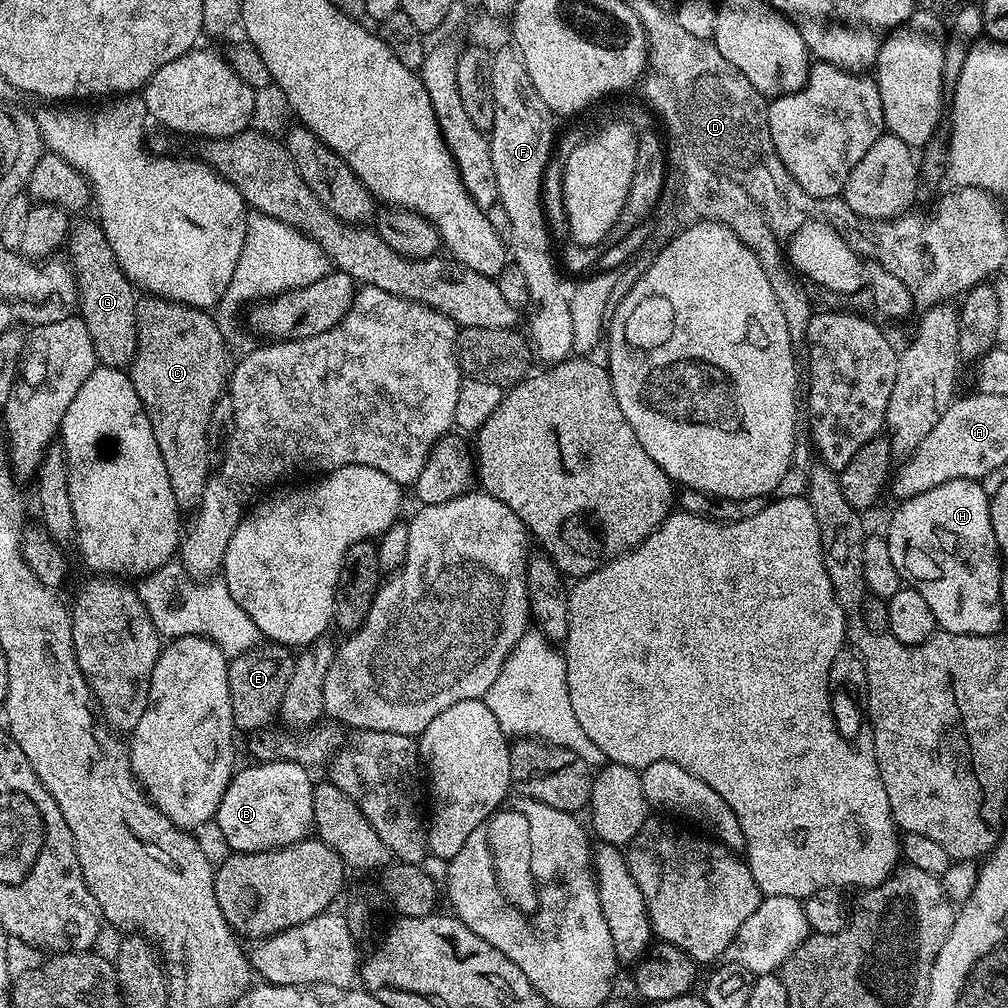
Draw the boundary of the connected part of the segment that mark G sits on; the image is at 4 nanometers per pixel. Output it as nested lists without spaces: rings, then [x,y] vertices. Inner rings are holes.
[[[95,219],[80,220],[71,225],[66,248],[72,251],[70,263],[76,273],[76,285],[80,291],[78,315],[90,330],[90,342],[94,342],[97,361],[106,368],[127,369],[132,363],[138,334],[136,333],[137,289],[122,270],[106,234]]]

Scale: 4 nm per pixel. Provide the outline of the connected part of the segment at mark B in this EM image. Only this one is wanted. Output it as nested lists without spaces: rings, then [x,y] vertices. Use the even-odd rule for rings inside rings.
[[[266,760],[263,762],[252,762],[249,768],[233,771],[232,781],[226,786],[226,790],[222,794],[222,802],[218,806],[214,817],[214,824],[220,827],[220,832],[224,835],[224,840],[229,844],[232,852],[261,852],[270,848],[281,848],[287,844],[293,844],[299,840],[305,839],[313,831],[314,825],[314,802],[312,801],[313,777],[308,777],[309,769],[302,764],[296,764],[293,760]]]

